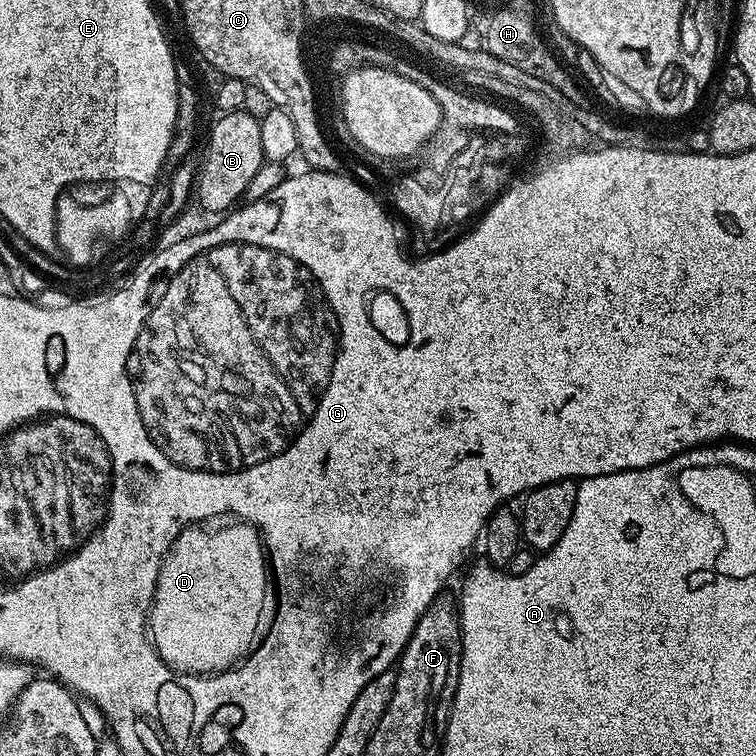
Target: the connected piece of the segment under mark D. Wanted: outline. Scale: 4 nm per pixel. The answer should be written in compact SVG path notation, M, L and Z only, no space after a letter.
M232 522L220 530L184 528L159 570L155 598L149 612L149 635L156 652L173 671L187 675L215 675L243 661L257 641L266 602L270 568L263 537L250 524Z

